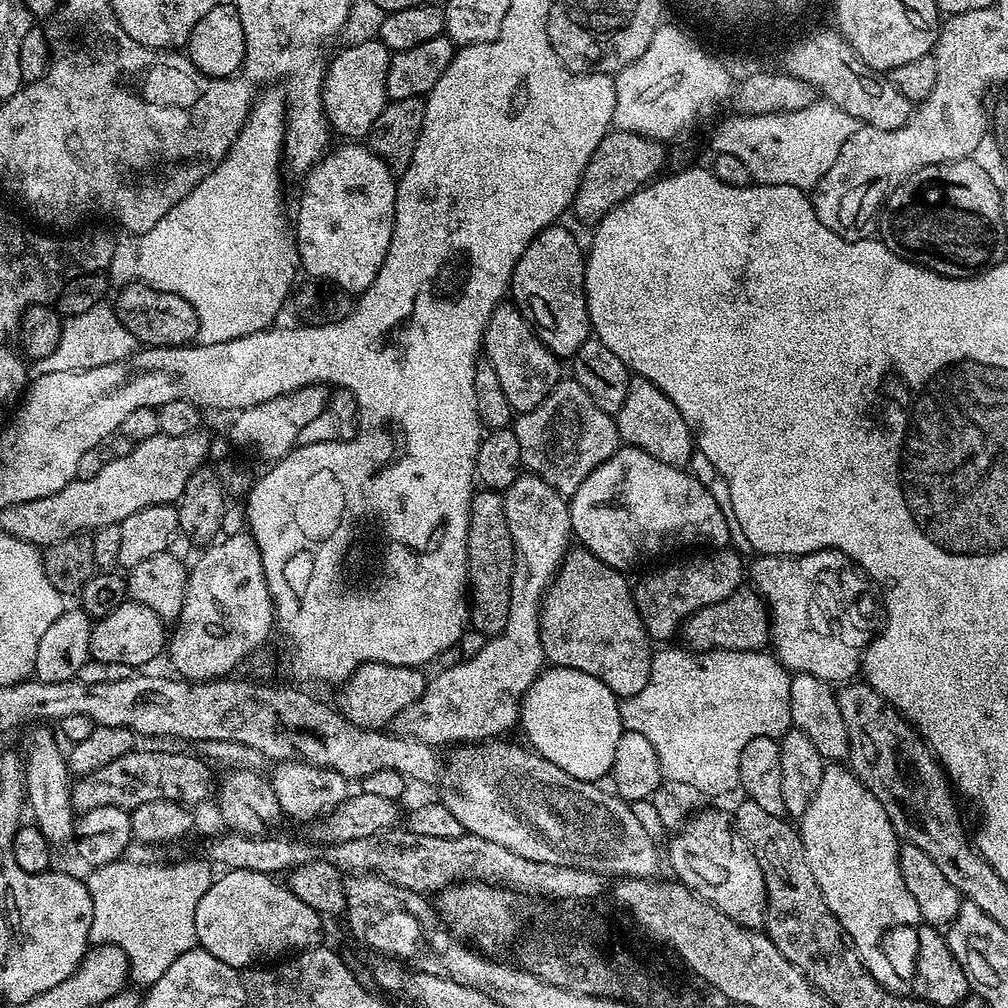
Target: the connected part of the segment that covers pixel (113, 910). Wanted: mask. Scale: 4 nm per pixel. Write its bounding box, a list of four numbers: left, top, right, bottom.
[85,860,214,987]

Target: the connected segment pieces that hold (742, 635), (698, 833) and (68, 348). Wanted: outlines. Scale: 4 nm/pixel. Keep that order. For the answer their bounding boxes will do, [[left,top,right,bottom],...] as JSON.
[[682,587,770,652],[666,810,766,930],[34,302,138,372]]

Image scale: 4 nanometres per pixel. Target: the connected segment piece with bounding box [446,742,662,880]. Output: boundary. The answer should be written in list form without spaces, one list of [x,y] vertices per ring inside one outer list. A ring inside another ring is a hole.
[[[504,742],[491,745],[492,756],[464,756],[460,760],[460,792],[464,796],[447,797],[446,803],[465,833],[486,838],[486,842],[498,842],[498,846],[506,846],[506,850],[514,850],[514,854],[534,862],[597,872],[601,878],[646,880],[659,873],[656,871],[660,860],[662,864],[662,856],[656,853],[657,841],[642,830],[638,818],[634,818],[631,803],[611,791],[603,792],[599,783],[571,777],[536,751],[500,743]]]

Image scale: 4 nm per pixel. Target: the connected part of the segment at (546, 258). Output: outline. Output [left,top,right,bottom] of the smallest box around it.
[510,226,592,358]

